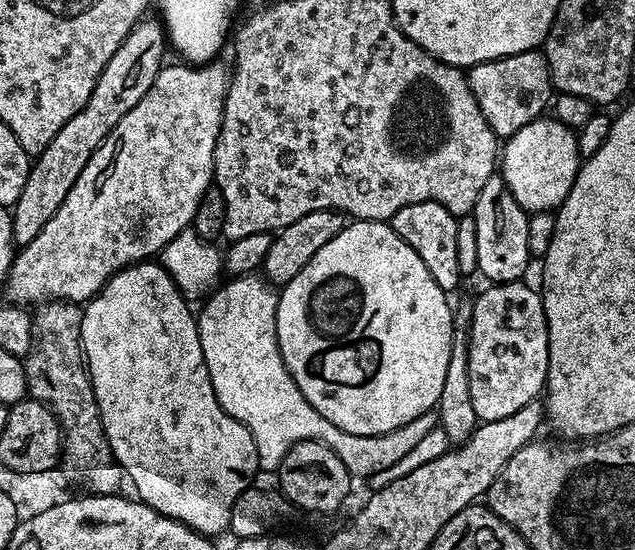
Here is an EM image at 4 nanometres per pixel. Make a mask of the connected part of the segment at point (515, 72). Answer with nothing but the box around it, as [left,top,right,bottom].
[468,50,553,139]

